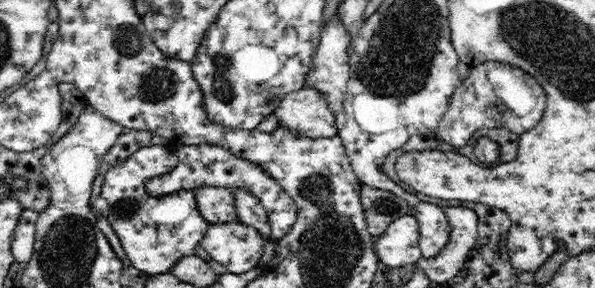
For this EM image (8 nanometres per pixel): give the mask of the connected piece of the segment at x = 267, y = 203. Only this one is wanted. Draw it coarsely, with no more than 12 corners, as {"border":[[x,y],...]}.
{"border":[[179,146],[177,167],[149,195],[245,186],[267,210],[271,240],[296,225],[294,199],[221,146]]}

